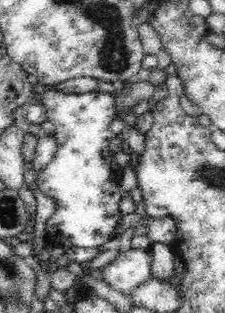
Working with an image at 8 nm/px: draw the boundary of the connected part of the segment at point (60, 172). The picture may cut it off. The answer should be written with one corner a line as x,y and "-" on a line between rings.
47,87
41,95
41,102
46,107
47,119
55,125
53,136
57,141
57,150
50,163
42,169
37,179
37,187
48,197
57,201
56,211
45,221
48,235
60,237
66,248
70,247
100,247
111,245
116,233
116,227
120,225
120,218
125,217
119,208
122,193
120,186
112,170
112,155
110,154
110,139
116,135
110,130
110,123
117,117
114,109
114,93
86,92
81,94
64,94
56,87

